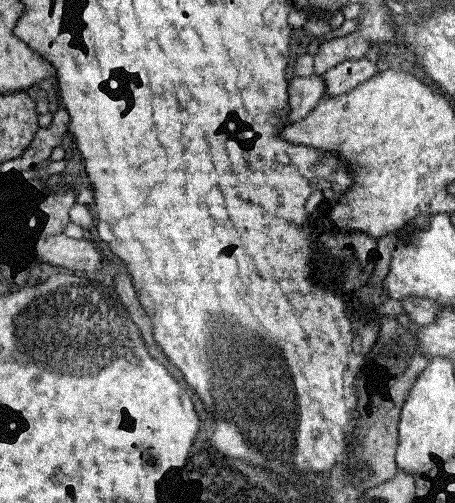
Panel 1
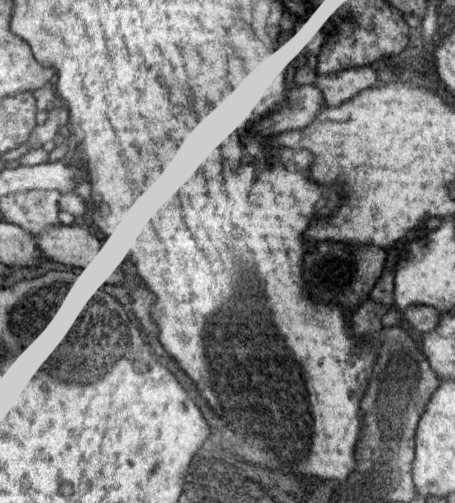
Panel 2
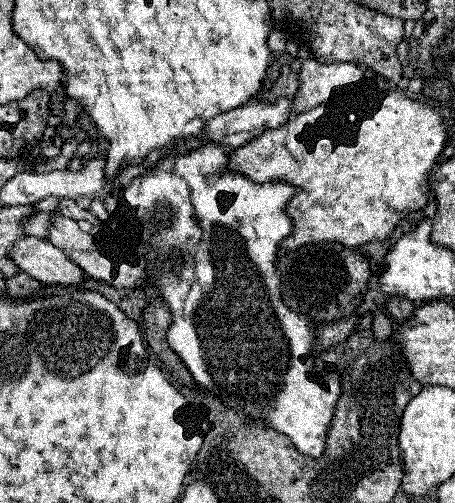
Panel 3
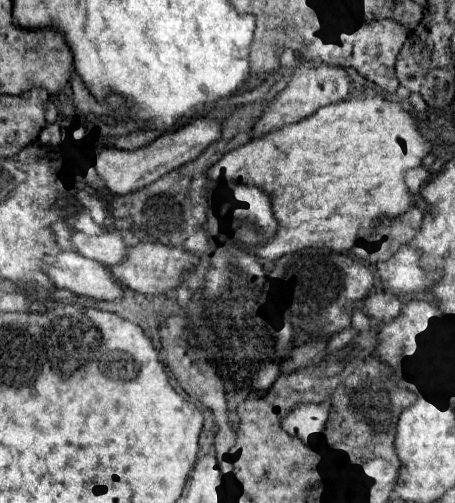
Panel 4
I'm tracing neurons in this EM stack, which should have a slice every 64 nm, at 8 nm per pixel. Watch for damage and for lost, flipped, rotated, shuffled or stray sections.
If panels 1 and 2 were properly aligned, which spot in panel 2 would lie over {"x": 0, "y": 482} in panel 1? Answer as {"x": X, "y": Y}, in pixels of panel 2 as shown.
{"x": 11, "y": 492}

